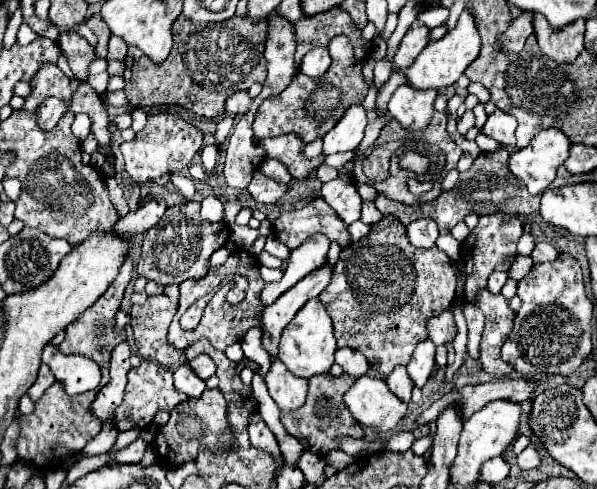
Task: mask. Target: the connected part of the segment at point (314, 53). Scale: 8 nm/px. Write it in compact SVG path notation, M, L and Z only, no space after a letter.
M315 48L311 50L305 58L303 58L303 64L301 64L301 72L309 78L321 78L331 66L331 56L329 56L329 50L327 48Z

